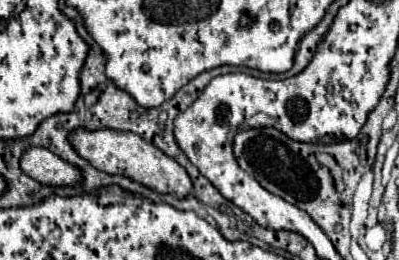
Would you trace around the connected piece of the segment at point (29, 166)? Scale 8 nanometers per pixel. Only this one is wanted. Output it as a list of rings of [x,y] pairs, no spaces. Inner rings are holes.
[[[28,147],[22,153],[20,169],[32,179],[44,185],[56,185],[56,187],[76,185],[82,179],[80,169],[62,161],[58,155],[54,155],[44,147]]]

